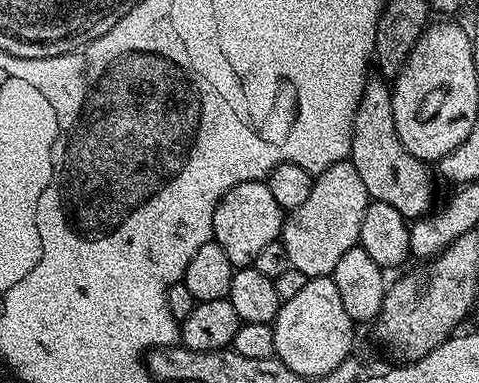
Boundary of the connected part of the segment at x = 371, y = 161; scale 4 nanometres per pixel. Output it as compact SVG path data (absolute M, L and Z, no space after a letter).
M381 76L370 77L365 85L365 95L361 98L361 107L357 109L353 125L348 161L353 163L355 172L359 172L370 199L391 204L391 208L395 208L395 212L402 214L406 220L423 218L434 209L434 171L403 148L399 132L395 132L393 91L390 83Z

